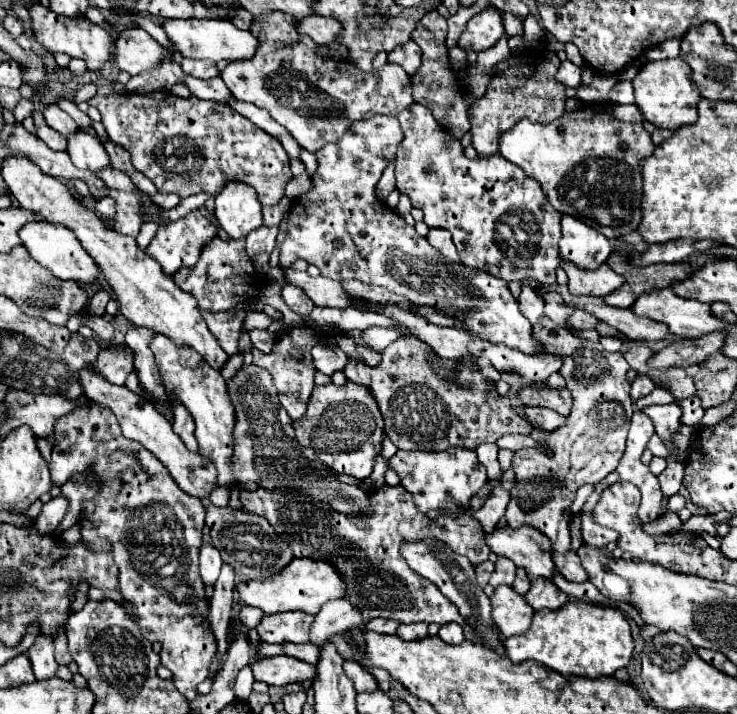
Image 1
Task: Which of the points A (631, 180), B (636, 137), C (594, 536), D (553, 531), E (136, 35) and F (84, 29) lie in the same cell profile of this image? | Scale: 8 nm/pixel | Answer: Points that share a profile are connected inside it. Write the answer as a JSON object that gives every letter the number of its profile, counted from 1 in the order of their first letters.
{"A":1,"B":1,"C":2,"D":3,"E":4,"F":5}

